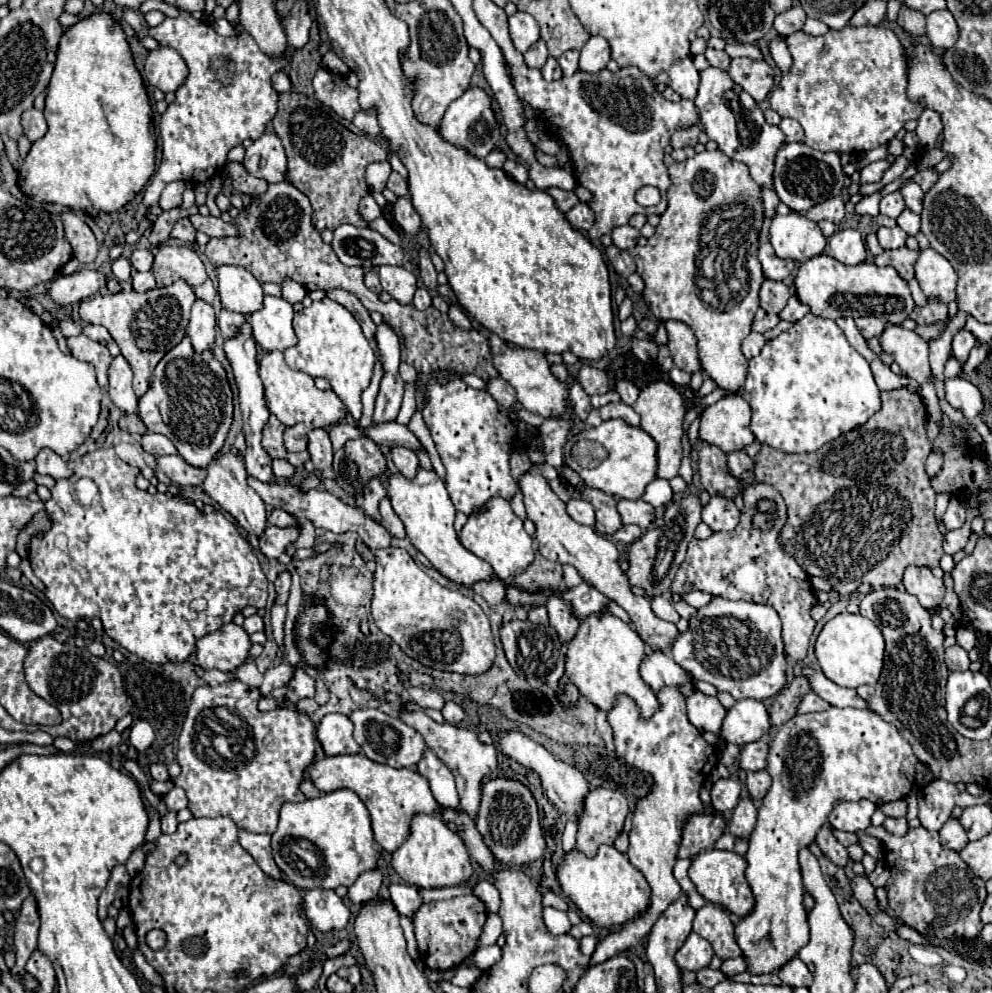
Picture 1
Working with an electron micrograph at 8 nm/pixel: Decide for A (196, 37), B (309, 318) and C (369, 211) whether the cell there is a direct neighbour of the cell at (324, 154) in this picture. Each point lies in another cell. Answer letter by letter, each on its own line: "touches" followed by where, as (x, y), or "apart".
A: touches (276, 109)
B: apart
C: touches (358, 209)

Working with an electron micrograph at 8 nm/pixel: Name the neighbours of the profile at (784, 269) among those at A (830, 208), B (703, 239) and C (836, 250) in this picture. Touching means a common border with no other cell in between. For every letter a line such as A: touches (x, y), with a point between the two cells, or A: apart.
A: apart
B: touches (758, 260)
C: apart

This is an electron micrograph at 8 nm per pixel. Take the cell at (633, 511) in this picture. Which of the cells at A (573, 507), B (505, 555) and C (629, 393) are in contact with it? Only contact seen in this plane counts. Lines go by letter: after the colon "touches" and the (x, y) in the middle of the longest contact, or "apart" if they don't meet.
A: apart
B: apart
C: apart

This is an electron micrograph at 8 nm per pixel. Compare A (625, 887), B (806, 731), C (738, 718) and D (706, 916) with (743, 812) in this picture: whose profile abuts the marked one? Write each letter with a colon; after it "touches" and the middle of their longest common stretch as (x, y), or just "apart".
A: apart
B: touches (755, 822)
C: apart
D: apart

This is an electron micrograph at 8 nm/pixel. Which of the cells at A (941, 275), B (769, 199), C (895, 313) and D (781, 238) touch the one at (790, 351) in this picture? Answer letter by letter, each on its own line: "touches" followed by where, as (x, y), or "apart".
A: apart
B: apart
C: touches (822, 316)
D: apart

